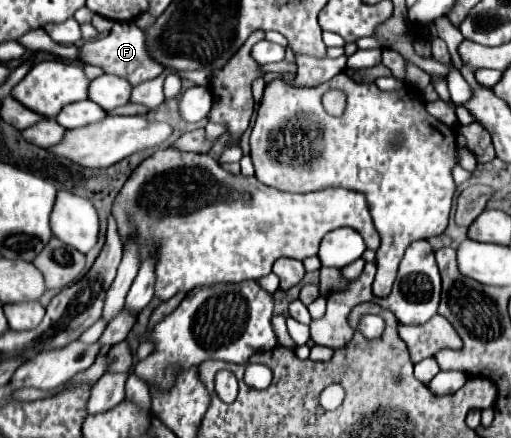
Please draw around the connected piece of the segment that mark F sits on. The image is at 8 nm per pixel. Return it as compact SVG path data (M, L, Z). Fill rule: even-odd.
M133 21L115 23L107 37L83 43L83 45L79 45L79 49L81 49L81 57L79 57L81 63L99 65L101 69L105 69L105 73L113 73L113 75L125 77L131 85L137 85L137 83L147 81L147 79L155 79L165 69L163 65L159 65L147 53L147 37L143 37L143 31Z

